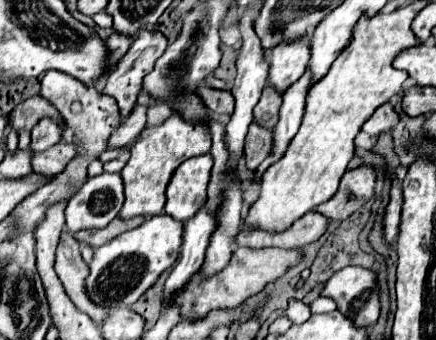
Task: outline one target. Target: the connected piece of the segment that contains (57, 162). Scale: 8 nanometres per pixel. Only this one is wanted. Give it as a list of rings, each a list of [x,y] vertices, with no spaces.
[[[60,140],[58,144],[50,146],[48,150],[34,152],[32,154],[32,170],[34,174],[40,174],[48,180],[54,180],[58,174],[62,174],[62,168],[76,156],[76,144]]]

